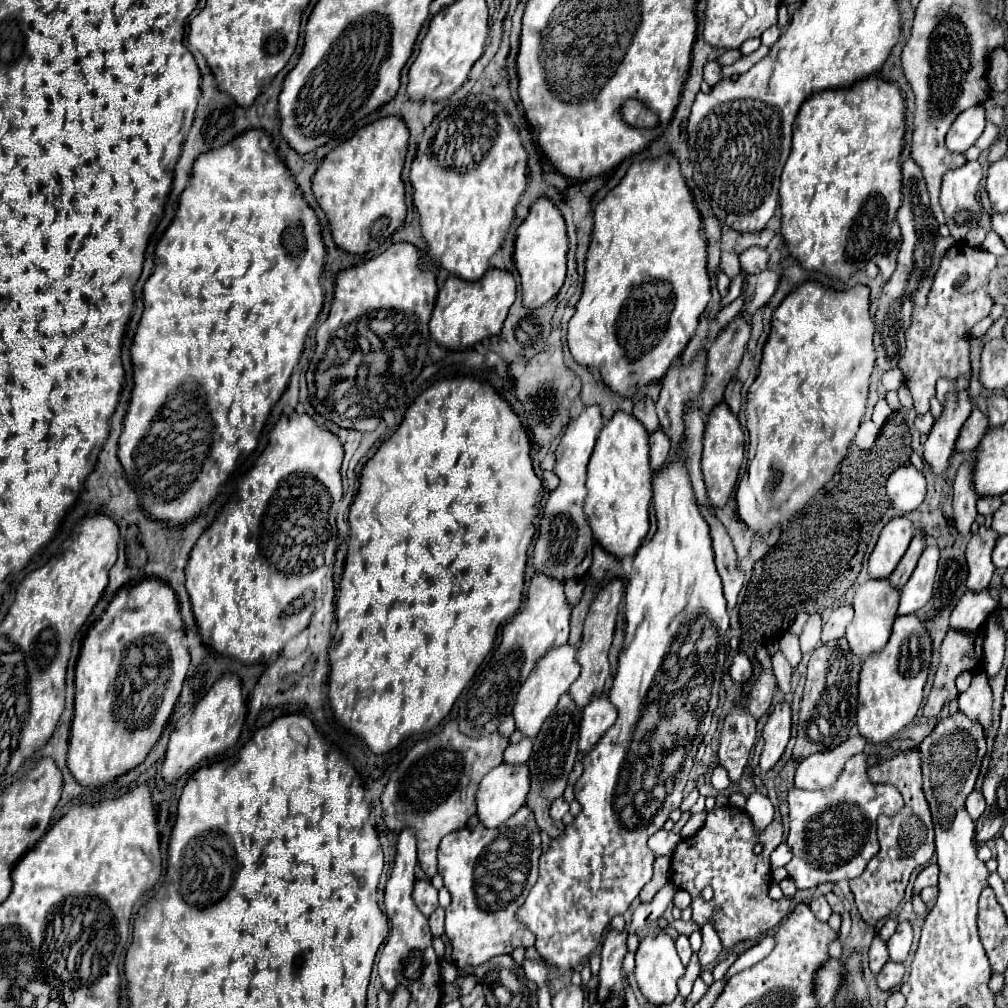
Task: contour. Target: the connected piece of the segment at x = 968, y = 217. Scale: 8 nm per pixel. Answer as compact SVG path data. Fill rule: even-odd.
M969 161L959 169L947 171L941 185L941 209L945 223L955 241L965 241L965 235L981 225L983 205L979 199L983 169L977 161Z

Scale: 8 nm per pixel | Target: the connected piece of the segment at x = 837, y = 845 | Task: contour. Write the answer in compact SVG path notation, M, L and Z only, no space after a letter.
M859 753L847 761L835 785L819 791L793 787L789 791L789 837L793 859L785 865L797 889L859 877L867 863L879 853L877 817L895 815L903 807L901 793L893 785L871 783L867 777L867 755Z

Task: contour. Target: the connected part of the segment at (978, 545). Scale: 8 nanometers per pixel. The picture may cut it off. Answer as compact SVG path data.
M983 525L979 527L979 533L975 533L967 543L965 557L969 567L969 575L967 575L969 591L985 591L989 587L991 575L995 571L991 563L991 551L995 547L995 541L997 541L997 533Z

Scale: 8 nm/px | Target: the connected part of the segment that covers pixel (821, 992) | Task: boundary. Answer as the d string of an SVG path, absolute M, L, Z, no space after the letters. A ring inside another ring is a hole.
M827 959L821 965L821 971L817 973L815 985L813 985L813 995L817 995L817 1005L825 1007L827 1003L833 1001L843 977L841 977L841 961L839 959Z

